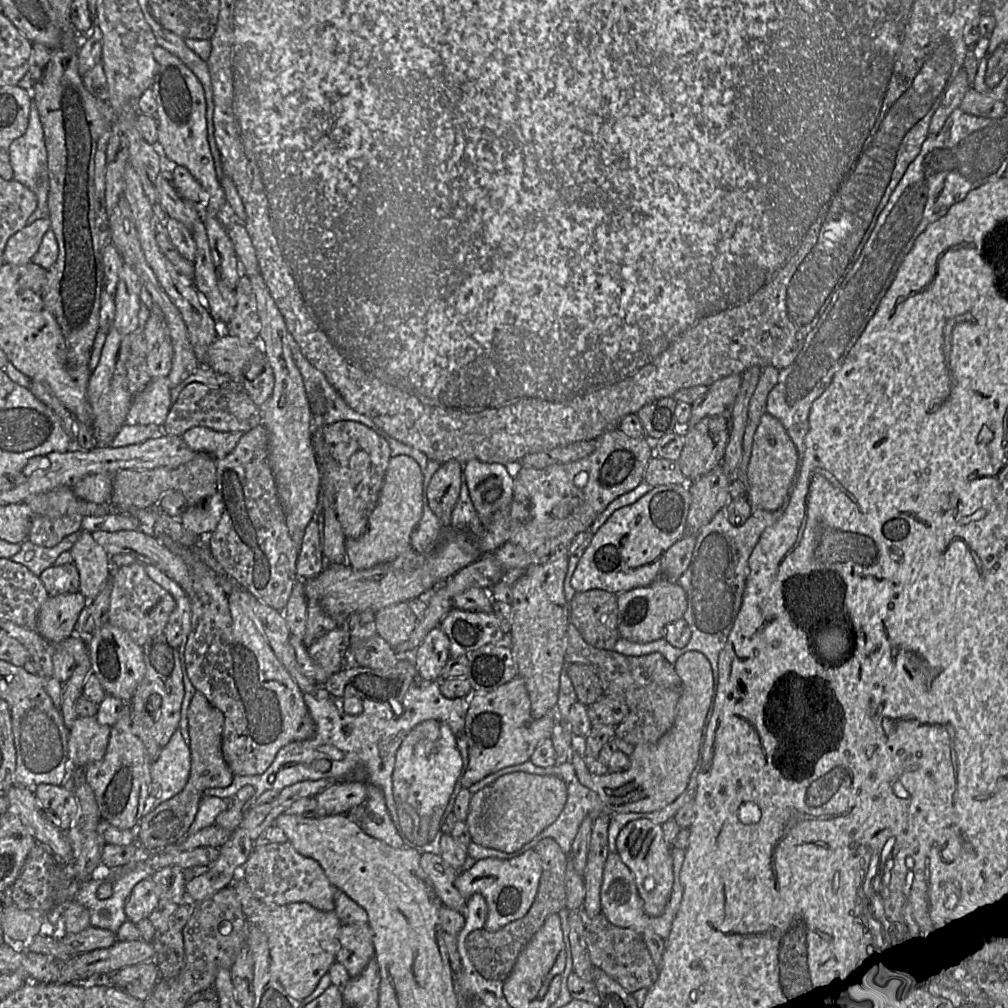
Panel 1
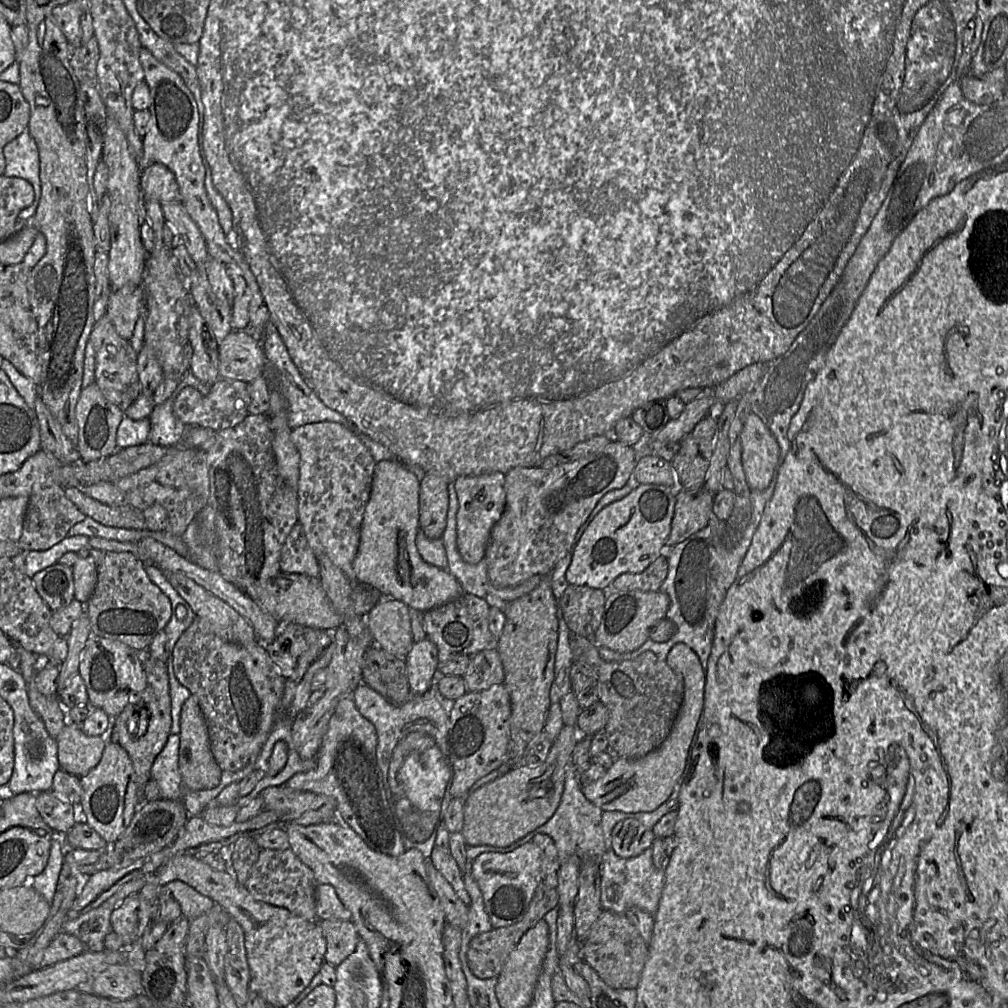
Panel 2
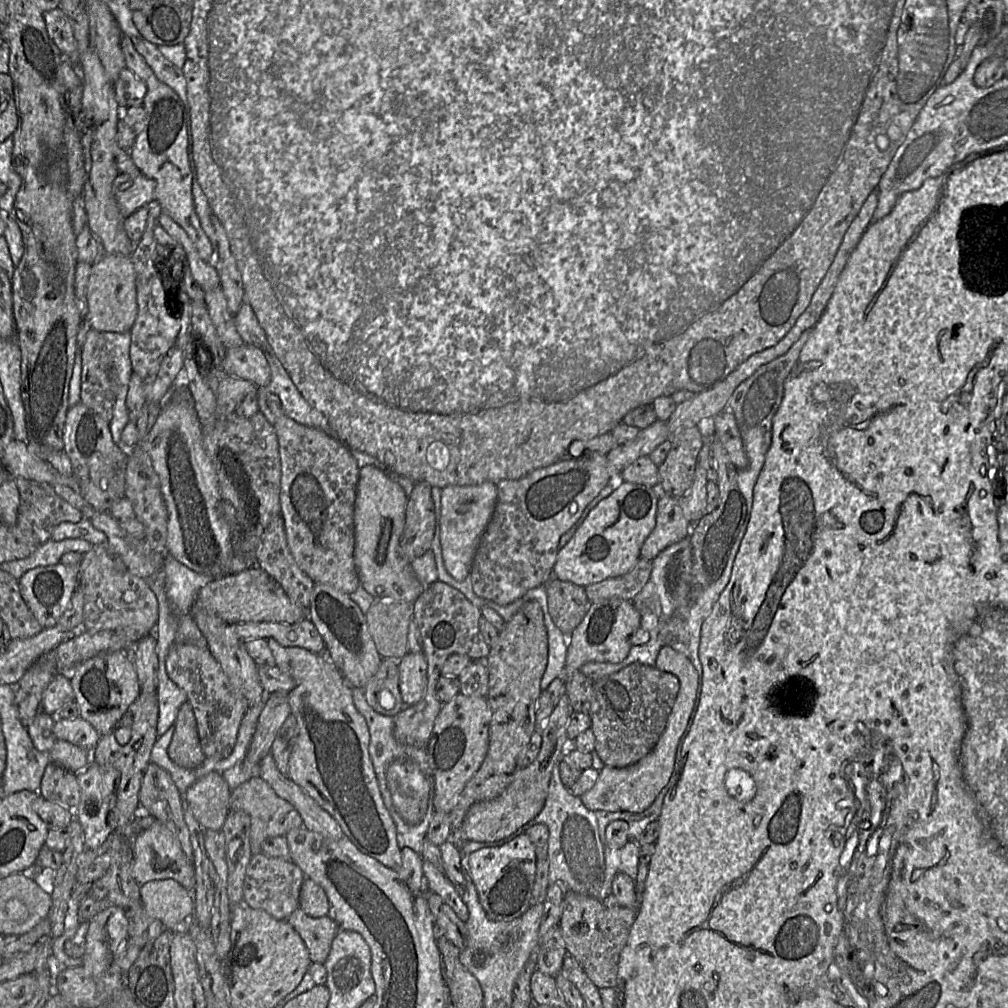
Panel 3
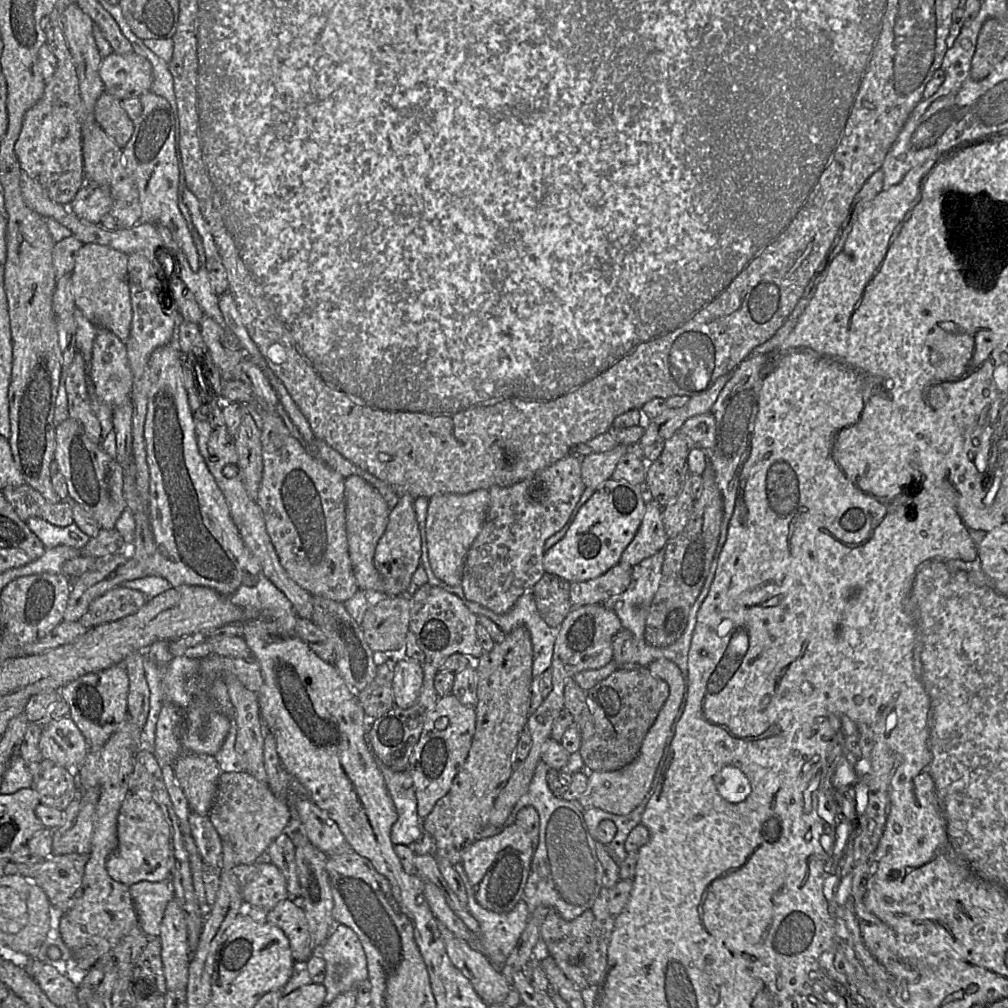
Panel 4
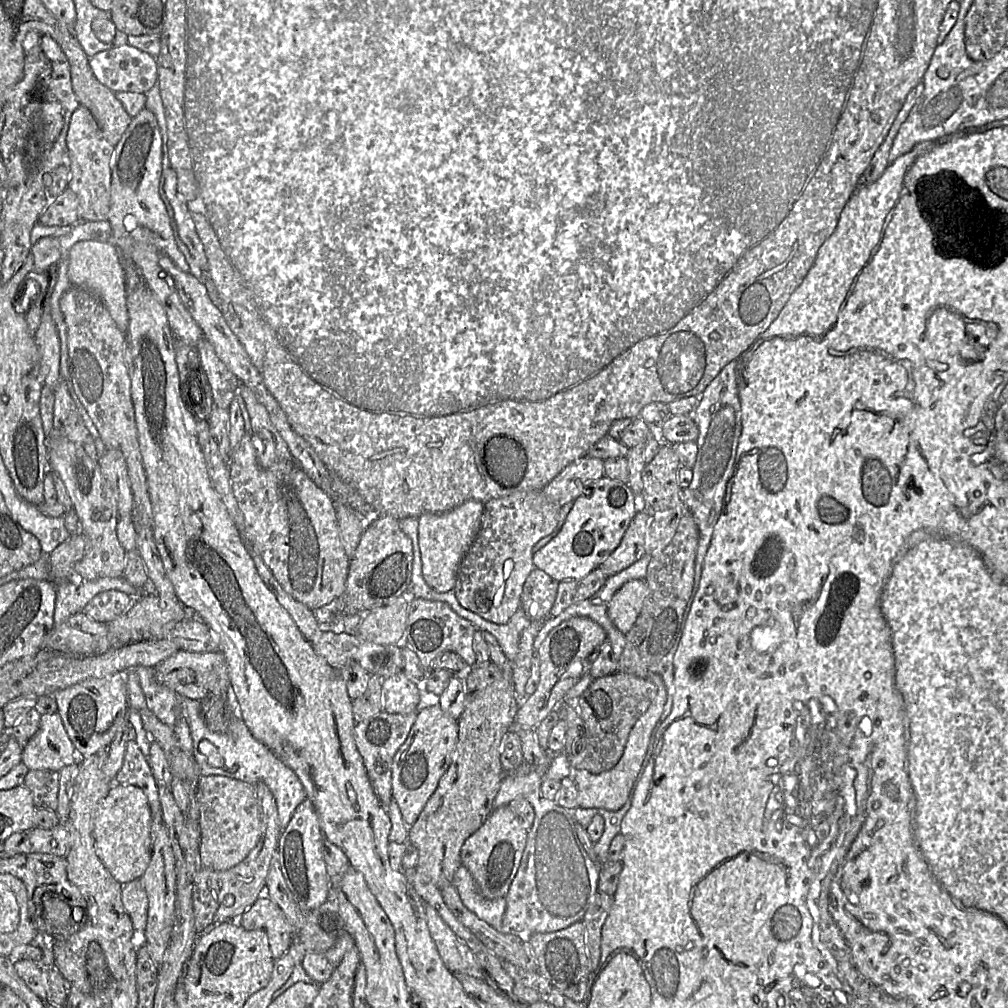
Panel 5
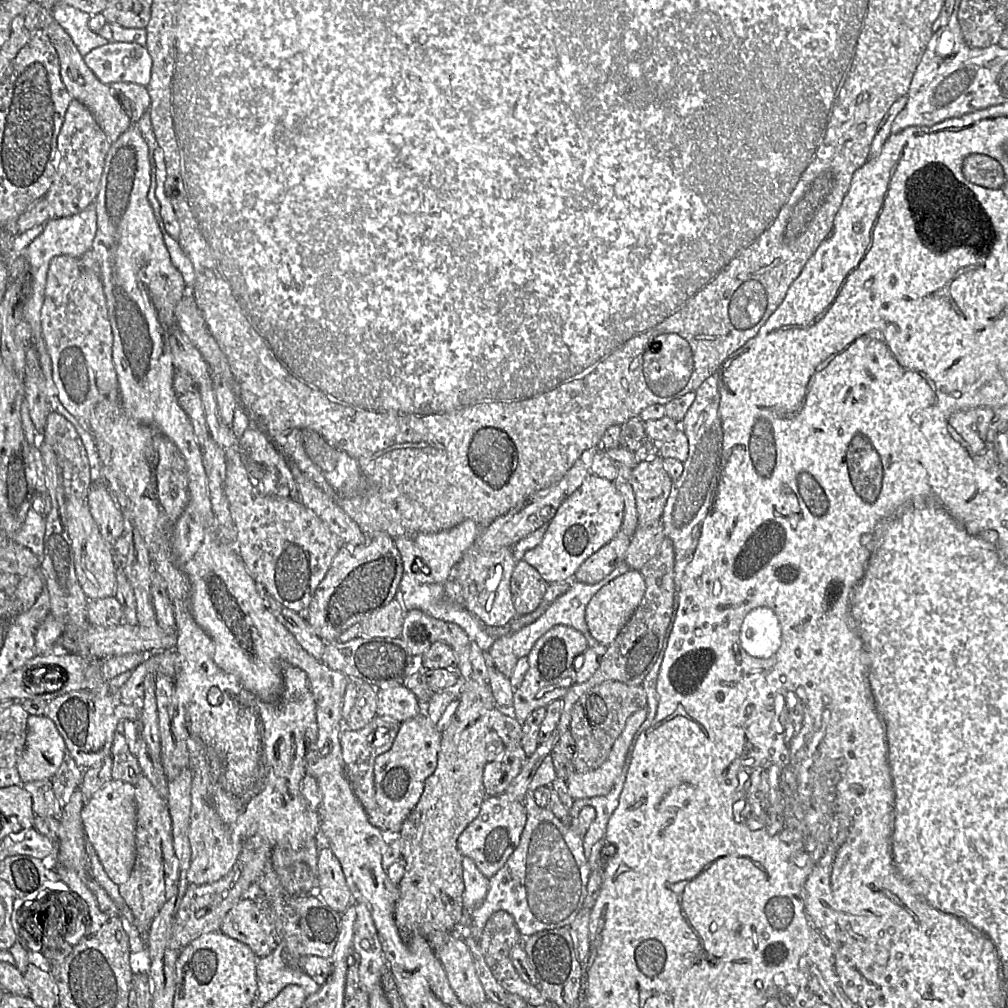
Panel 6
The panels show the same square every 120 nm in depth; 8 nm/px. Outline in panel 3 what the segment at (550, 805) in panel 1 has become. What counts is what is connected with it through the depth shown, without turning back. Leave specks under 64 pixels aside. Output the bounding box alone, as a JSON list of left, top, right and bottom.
[462,694,574,841]

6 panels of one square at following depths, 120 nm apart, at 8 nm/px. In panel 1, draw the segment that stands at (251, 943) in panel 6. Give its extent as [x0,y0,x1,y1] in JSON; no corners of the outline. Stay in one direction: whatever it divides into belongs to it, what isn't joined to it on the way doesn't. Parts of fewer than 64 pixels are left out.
[336,924,374,978]

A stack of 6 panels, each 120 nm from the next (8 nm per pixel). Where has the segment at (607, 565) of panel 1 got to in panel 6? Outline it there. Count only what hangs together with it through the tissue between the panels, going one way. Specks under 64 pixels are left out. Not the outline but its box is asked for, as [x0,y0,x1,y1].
[524,474,624,583]

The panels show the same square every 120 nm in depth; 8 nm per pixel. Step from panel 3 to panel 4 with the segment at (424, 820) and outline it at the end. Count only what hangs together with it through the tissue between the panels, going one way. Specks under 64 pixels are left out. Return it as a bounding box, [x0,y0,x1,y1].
[380,766,421,845]

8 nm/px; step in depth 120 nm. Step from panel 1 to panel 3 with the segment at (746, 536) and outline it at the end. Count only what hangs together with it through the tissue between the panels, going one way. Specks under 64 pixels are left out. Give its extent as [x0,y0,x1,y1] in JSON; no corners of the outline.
[580,537,736,683]

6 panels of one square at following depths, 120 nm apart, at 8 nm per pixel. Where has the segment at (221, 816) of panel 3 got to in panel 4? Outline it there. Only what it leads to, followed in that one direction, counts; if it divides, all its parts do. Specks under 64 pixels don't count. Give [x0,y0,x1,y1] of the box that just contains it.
[172,754,222,816]

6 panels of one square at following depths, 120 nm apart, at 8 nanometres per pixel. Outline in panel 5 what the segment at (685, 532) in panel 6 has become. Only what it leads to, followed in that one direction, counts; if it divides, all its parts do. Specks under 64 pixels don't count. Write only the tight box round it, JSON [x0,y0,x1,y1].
[680,359,742,597]

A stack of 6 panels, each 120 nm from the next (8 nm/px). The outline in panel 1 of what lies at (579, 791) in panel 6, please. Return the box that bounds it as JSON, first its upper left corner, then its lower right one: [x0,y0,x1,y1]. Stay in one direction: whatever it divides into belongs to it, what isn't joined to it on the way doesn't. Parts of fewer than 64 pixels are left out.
[570,651,716,813]

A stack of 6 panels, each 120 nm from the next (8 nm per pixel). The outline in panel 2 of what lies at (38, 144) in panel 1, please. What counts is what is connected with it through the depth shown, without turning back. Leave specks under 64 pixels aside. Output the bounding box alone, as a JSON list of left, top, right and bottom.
[3,128,41,221]

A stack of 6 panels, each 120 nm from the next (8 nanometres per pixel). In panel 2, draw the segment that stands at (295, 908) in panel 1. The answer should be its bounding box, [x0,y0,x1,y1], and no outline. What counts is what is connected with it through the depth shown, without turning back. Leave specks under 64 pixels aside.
[154,854,326,1007]

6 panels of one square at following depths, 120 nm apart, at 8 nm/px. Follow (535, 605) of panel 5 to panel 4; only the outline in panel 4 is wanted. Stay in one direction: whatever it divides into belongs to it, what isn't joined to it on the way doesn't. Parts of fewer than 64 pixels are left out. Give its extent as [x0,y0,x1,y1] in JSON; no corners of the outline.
[531,573,573,629]

